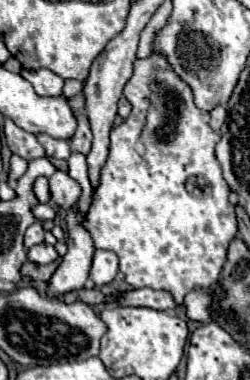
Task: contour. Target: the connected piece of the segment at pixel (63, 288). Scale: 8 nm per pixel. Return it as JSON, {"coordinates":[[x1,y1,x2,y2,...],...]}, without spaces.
{"coordinates":[[78,208,68,212,68,252,64,254,58,270,48,280,48,296,64,296,72,290,82,290,88,280,94,244,82,226,82,220,84,214,80,214]]}

